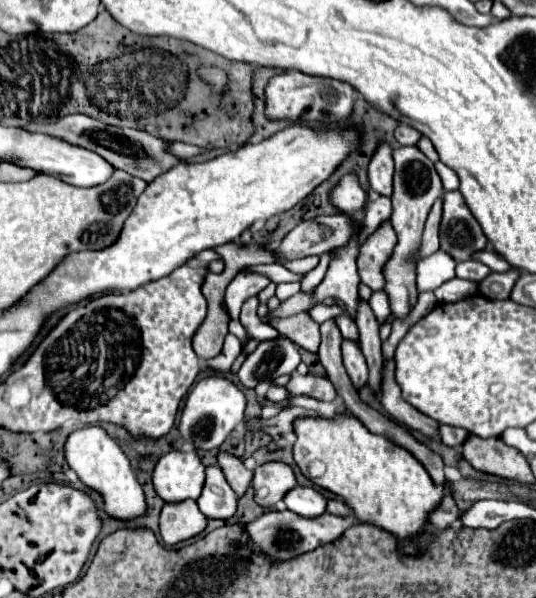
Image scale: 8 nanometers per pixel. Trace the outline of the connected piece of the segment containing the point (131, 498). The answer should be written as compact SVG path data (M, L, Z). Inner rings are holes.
M84 427L84 429L74 431L66 439L64 453L66 453L68 465L76 471L78 479L88 489L100 493L106 515L110 515L112 519L120 519L120 521L132 521L132 519L146 515L148 507L146 507L146 497L144 497L142 485L138 483L126 455L118 447L118 443L114 439L110 439L104 429Z

